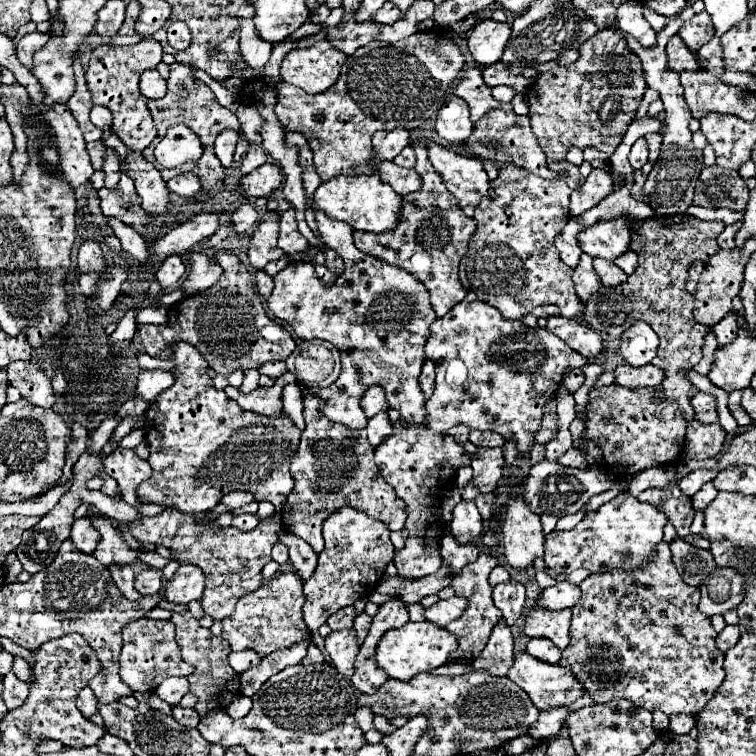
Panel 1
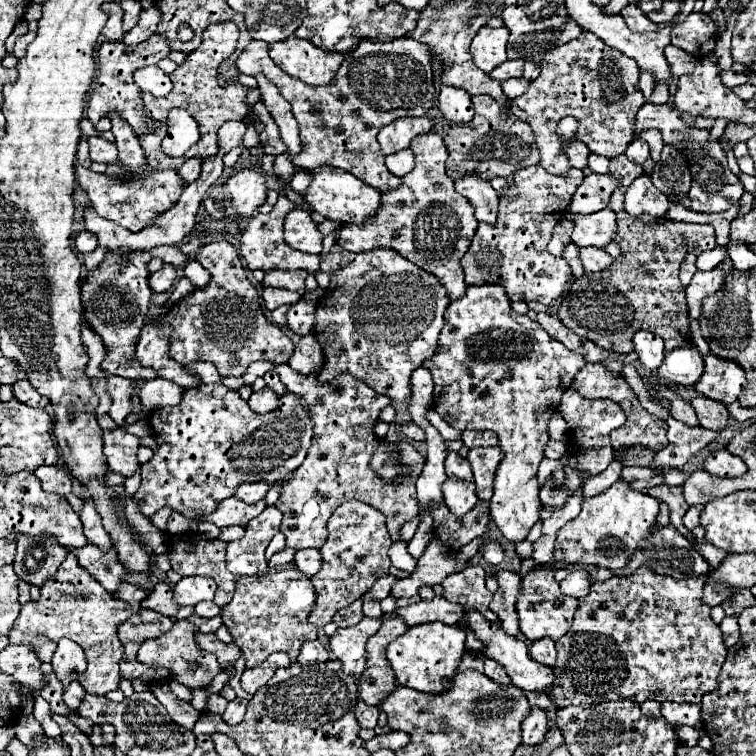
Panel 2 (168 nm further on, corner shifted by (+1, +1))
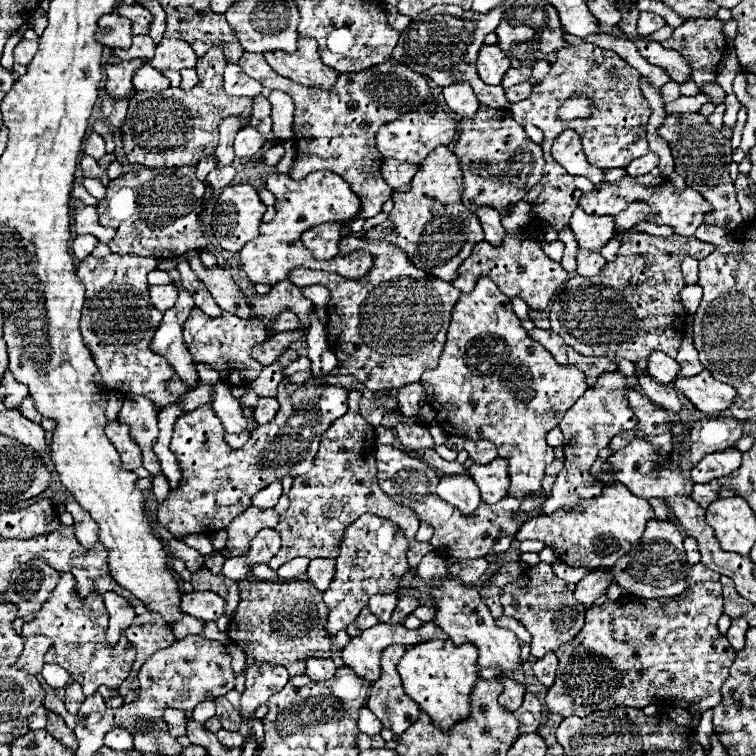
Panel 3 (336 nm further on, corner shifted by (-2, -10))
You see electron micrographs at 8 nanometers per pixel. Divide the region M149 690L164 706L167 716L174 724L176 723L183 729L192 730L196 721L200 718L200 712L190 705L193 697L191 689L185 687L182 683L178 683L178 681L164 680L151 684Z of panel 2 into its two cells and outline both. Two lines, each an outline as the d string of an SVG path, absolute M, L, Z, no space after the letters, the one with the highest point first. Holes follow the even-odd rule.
M167 680L157 681L156 684L151 684L149 690L154 693L154 697L164 706L167 716L170 717L174 724L176 723L183 727L183 729L192 730L196 721L200 718L200 712L190 705L190 702L178 699L170 691Z
M167 680L167 682L169 685L170 691L172 691L172 693L174 693L174 695L176 695L178 699L185 702L191 701L191 698L193 697L191 693L191 689L189 689L188 687L185 687L184 685L182 685L182 683L178 683L178 681Z

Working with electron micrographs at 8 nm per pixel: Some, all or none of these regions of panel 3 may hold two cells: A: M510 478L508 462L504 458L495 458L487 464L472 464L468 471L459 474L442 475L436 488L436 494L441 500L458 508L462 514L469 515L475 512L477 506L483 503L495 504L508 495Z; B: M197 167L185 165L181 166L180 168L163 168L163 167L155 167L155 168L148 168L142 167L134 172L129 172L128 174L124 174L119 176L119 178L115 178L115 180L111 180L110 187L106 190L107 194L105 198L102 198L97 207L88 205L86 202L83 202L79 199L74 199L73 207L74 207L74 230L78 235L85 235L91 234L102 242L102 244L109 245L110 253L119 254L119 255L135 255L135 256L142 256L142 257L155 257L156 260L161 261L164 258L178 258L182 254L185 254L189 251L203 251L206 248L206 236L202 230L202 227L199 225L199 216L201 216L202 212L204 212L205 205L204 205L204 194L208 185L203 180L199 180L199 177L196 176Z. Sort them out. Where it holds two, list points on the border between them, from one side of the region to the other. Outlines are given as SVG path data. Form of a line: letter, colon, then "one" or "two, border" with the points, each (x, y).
A: two, border (468, 471), (479, 490), (482, 500)
B: two, border (96, 207), (98, 221), (102, 225), (110, 226), (115, 232), (109, 244)

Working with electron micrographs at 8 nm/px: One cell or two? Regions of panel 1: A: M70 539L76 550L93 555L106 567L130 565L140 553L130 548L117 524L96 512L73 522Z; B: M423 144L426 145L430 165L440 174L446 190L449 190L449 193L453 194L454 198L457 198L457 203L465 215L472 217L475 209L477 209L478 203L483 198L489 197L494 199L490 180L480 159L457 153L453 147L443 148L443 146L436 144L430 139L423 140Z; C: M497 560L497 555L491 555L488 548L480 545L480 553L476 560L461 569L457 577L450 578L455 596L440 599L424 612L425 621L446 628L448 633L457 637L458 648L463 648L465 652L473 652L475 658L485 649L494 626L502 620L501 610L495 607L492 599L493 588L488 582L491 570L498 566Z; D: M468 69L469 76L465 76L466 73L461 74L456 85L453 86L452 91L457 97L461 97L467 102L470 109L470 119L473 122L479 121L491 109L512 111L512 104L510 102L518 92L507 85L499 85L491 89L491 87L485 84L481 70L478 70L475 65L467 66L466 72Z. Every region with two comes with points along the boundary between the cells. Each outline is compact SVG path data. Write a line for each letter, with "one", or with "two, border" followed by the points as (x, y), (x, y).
A: two, border (88, 516), (88, 520), (99, 535), (92, 554)
B: one
C: two, border (455, 596), (462, 597), (466, 602), (466, 606), (460, 615), (445, 627)
D: two, border (492, 89), (491, 94), (494, 97), (499, 101), (509, 103)

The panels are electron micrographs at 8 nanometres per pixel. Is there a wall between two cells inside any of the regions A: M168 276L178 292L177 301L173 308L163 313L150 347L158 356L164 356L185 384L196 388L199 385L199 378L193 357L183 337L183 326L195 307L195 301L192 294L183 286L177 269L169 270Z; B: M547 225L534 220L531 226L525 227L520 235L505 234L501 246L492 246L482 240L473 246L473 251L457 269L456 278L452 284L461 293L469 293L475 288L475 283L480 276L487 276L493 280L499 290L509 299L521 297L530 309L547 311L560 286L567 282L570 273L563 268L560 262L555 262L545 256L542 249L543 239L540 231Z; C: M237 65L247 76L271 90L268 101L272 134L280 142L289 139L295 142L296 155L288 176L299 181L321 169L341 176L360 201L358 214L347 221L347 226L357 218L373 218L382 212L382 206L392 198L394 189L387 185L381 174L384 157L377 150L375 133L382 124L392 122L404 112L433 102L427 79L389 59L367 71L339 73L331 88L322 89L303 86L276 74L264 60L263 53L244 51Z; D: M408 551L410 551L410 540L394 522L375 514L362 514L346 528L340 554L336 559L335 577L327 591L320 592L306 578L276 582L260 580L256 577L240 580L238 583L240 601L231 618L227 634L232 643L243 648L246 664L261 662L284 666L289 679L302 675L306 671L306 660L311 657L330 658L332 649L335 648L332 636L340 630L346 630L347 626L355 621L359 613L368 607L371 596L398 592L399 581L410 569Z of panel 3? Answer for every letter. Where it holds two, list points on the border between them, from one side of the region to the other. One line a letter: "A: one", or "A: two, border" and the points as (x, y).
A: one
B: one
C: two, border (271, 91), (279, 89), (285, 92), (292, 100), (293, 138)
D: two, border (324, 592), (322, 600), (329, 609), (325, 626), (332, 635)

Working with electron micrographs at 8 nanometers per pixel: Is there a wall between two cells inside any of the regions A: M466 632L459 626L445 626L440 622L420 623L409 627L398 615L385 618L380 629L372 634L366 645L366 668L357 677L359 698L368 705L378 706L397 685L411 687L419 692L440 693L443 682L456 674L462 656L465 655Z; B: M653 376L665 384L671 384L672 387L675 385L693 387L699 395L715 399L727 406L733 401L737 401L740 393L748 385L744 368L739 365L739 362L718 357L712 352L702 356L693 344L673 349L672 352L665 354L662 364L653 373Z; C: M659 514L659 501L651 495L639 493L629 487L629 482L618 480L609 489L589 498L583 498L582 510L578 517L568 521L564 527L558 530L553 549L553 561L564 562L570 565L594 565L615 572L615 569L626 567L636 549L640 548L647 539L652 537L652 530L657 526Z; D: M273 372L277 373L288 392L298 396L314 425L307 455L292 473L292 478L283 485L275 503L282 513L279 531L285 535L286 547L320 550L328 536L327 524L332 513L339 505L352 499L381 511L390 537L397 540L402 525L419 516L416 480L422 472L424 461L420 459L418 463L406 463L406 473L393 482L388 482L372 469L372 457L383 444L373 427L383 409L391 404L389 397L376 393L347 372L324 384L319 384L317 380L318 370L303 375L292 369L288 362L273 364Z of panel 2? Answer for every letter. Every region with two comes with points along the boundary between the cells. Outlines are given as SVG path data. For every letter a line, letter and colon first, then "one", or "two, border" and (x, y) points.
A: two, border (408, 626), (385, 648), (386, 660), (397, 683)
B: two, border (703, 356), (703, 371), (693, 388)
C: one
D: one

